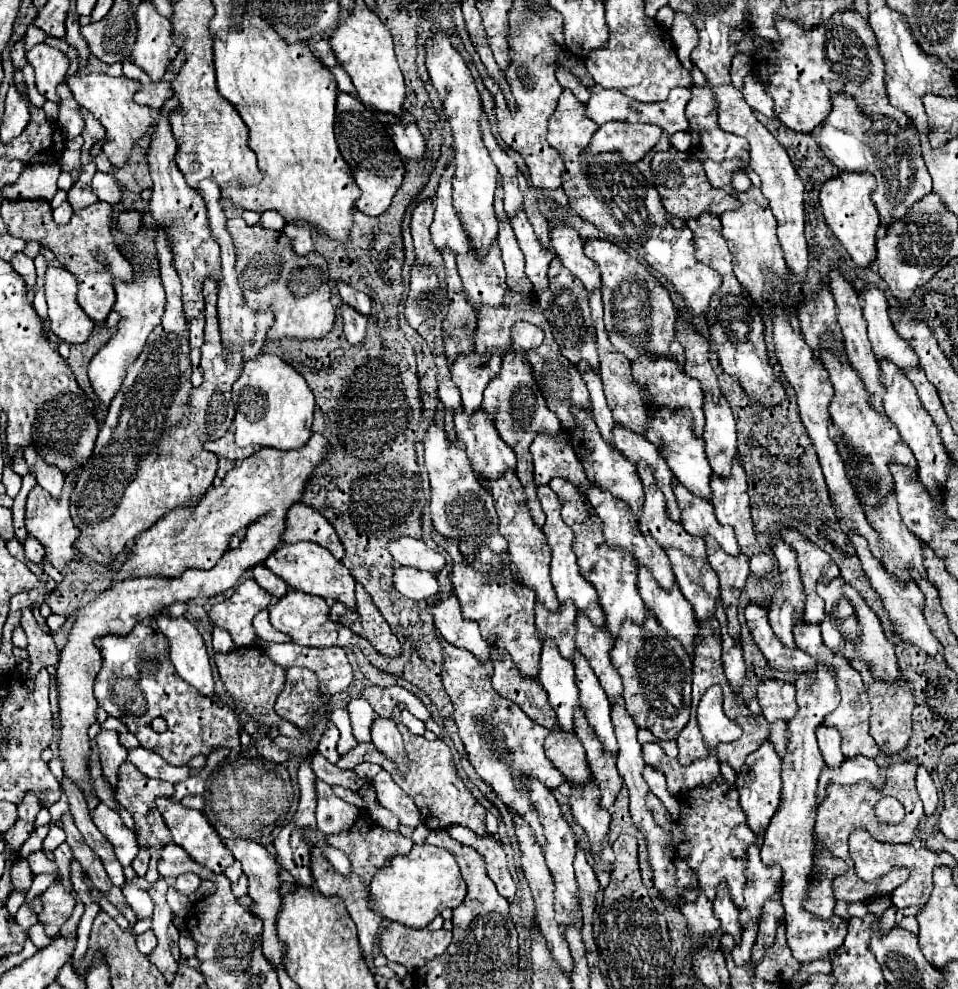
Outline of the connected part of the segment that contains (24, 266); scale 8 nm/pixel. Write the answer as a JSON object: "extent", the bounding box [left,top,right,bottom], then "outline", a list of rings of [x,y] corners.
{"extent":[11,252,35,290],"outline":[[[19,252],[11,260],[11,266],[25,280],[27,290],[33,290],[33,286],[35,286],[35,266],[33,266],[33,260],[29,260],[23,252]]]}

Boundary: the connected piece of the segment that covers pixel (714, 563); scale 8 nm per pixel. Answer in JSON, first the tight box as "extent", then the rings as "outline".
{"extent":[705,538,749,642],"outline":[[[705,538],[705,546],[707,546],[707,560],[711,568],[717,572],[721,582],[721,598],[729,620],[729,634],[733,634],[733,638],[739,642],[737,602],[749,576],[749,558],[743,552],[737,556],[725,554],[713,538]]]}

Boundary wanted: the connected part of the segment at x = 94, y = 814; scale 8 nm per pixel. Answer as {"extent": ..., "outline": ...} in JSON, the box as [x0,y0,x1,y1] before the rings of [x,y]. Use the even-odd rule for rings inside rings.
{"extent":[91,802,139,866],"outline":[[[99,802],[99,806],[95,810],[91,810],[91,818],[93,818],[95,826],[101,830],[101,834],[113,842],[117,860],[123,866],[129,866],[133,856],[139,852],[135,832],[131,832],[123,824],[121,816],[117,812],[113,812],[111,808],[107,808],[103,802]]]}

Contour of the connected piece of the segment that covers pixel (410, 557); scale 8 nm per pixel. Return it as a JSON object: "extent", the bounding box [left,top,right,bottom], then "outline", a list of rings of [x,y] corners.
{"extent":[387,536,445,574],"outline":[[[409,536],[391,540],[387,544],[387,550],[393,556],[395,564],[399,564],[399,566],[413,566],[413,568],[427,570],[427,572],[435,574],[445,564],[445,558],[439,552],[431,550],[423,540],[409,538]]]}

